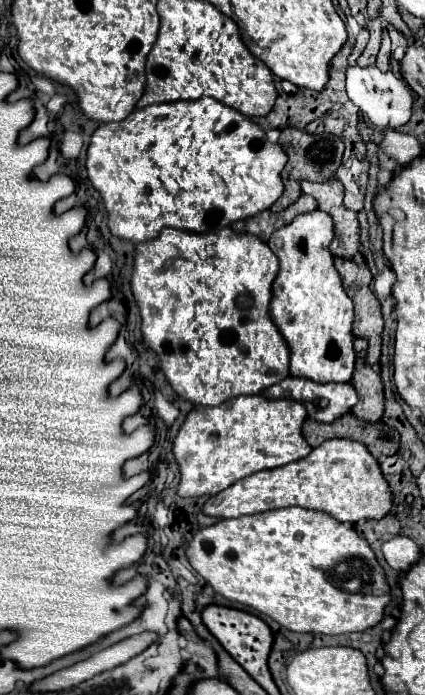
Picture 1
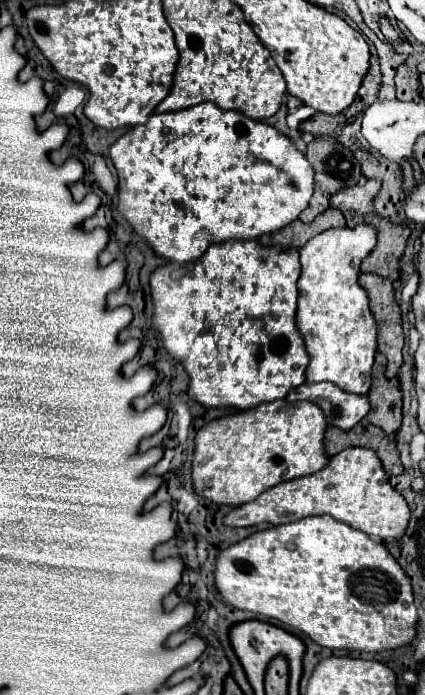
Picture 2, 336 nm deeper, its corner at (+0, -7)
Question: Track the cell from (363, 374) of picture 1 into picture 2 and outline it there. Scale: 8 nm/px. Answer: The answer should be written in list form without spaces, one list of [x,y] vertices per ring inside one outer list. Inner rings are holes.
[[[376,353],[374,367],[372,367],[374,381],[368,391],[372,409],[366,415],[366,419],[372,425],[378,425],[384,433],[394,435],[402,423],[402,393],[400,389],[390,387],[388,379],[384,377],[384,363],[386,363],[386,357]]]

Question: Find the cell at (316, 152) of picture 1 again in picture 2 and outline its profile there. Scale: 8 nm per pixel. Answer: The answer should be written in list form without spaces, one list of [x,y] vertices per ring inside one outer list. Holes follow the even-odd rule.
[[[316,137],[314,141],[310,141],[306,147],[306,159],[314,167],[314,197],[310,199],[310,205],[300,213],[302,223],[310,223],[316,215],[320,215],[324,209],[330,207],[330,197],[334,193],[338,193],[344,187],[356,185],[362,177],[356,157],[350,153],[350,149],[346,149],[338,141],[334,141],[334,147],[332,147],[332,137]]]

